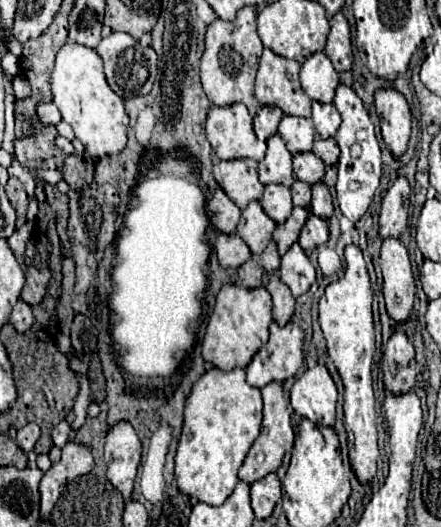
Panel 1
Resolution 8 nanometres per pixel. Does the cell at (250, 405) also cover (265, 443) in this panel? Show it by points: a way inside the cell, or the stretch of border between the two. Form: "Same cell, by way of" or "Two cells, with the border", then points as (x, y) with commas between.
Two cells, with the border (240, 480), (238, 476), (239, 469), (243, 465), (249, 449), (253, 446), (255, 439), (259, 435)

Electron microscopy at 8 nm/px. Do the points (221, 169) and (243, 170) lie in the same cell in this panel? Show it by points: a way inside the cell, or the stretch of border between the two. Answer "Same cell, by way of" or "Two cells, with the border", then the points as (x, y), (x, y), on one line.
Same cell, by way of (232, 170)

